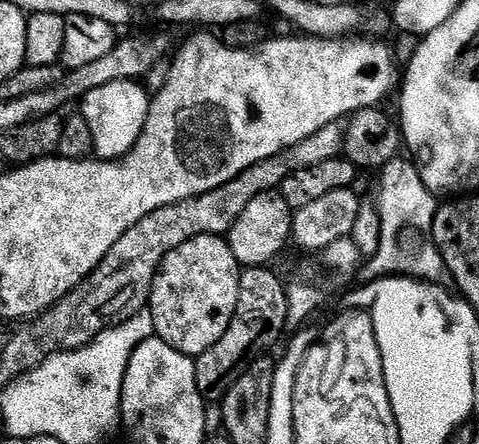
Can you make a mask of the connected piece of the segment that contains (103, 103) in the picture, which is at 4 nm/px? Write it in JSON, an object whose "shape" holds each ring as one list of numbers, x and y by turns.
{"shape":[[136,80,108,82,100,90,92,90,80,101,80,114,92,130,94,156,99,160,121,160,134,147,148,122,151,93,142,89,143,85]]}

